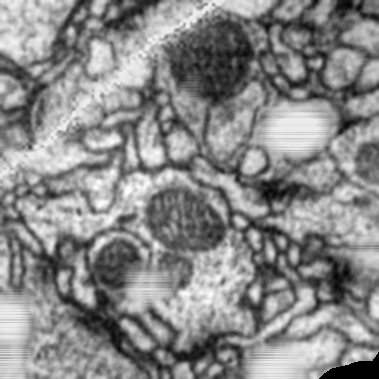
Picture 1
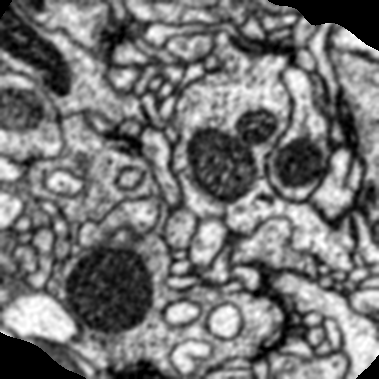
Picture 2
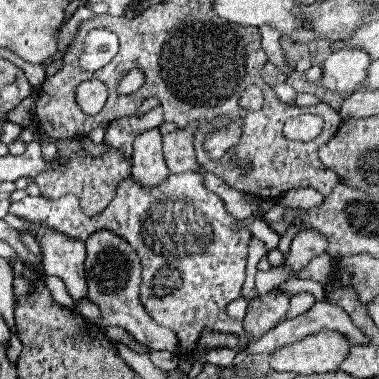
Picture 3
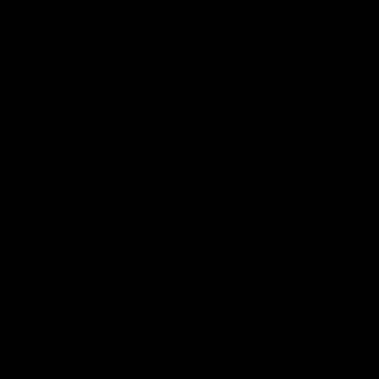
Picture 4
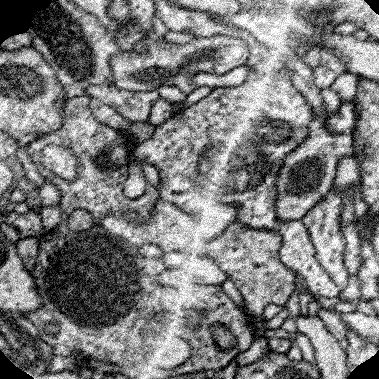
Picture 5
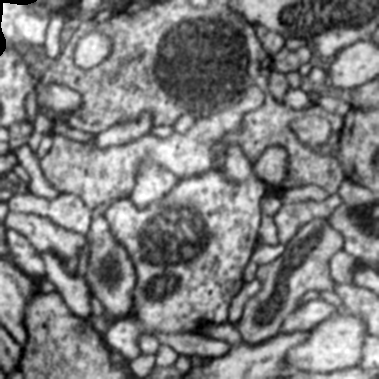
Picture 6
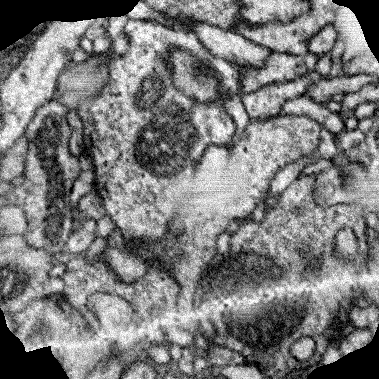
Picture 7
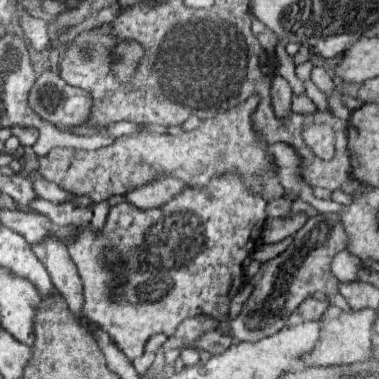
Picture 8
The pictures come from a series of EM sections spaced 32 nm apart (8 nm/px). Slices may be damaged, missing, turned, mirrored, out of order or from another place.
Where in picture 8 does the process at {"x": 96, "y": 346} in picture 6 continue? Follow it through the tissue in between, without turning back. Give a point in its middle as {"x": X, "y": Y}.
{"x": 67, "y": 363}

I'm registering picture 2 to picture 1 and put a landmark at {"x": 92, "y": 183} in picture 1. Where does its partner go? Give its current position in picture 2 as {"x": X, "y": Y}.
{"x": 276, "y": 246}

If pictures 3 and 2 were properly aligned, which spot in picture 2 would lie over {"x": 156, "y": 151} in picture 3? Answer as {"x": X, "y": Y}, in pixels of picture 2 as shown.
{"x": 197, "y": 240}

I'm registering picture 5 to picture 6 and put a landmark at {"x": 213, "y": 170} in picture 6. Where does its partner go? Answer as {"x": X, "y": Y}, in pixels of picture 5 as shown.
{"x": 157, "y": 194}

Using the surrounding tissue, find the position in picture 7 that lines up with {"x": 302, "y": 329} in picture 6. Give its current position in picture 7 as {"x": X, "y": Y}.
{"x": 9, "y": 145}

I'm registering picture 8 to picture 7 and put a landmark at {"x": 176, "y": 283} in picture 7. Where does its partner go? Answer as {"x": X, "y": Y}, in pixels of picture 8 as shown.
{"x": 248, "y": 119}

